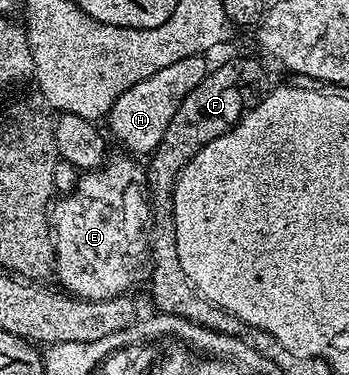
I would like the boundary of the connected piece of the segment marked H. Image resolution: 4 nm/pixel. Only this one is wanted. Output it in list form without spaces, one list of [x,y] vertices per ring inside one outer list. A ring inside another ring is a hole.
[[[196,55],[172,63],[171,66],[156,71],[156,74],[150,75],[148,79],[141,80],[124,90],[115,99],[113,107],[106,116],[106,123],[113,137],[127,148],[125,150],[129,154],[144,157],[153,153],[164,137],[164,133],[168,131],[168,125],[172,123],[172,118],[176,115],[180,103],[206,77],[208,64],[206,65],[205,61],[203,56]]]

